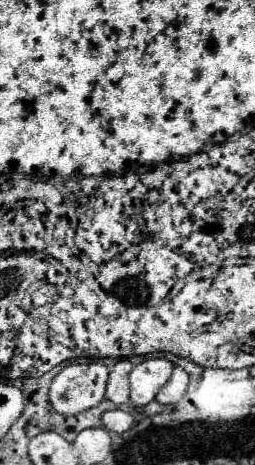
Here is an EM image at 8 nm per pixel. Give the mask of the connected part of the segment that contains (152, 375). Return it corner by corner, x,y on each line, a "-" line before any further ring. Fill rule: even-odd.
149,358
137,364
129,376
131,380
131,398
129,402
137,408
147,406
155,400
155,394
165,386
173,374
175,364
165,358

